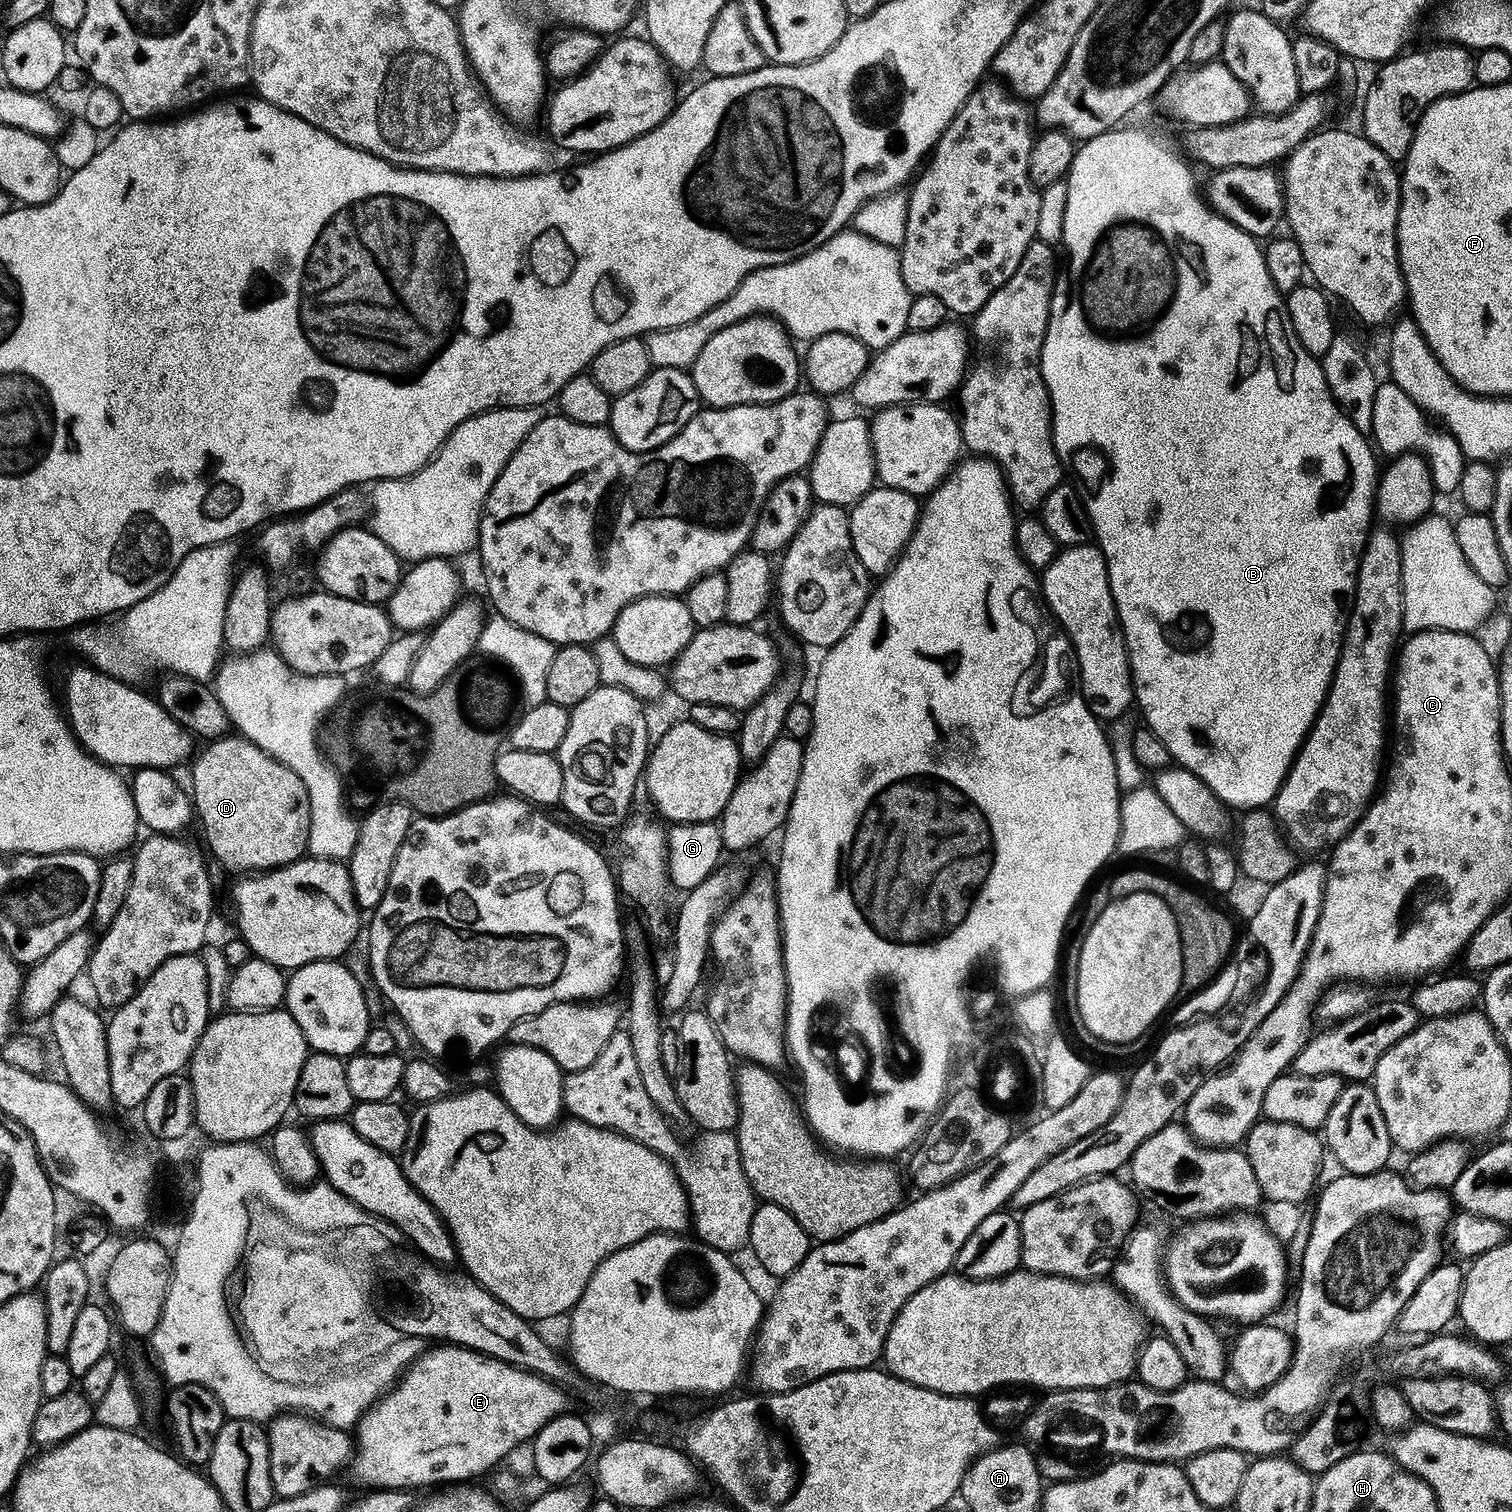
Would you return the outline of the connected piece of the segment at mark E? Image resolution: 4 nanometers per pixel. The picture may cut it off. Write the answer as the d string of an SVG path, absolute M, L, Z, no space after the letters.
M441 1343L429 1348L404 1368L391 1389L369 1405L355 1425L355 1452L350 1469L353 1478L360 1484L368 1484L364 1486L369 1489L416 1490L419 1484L448 1486L453 1482L475 1481L475 1476L491 1473L499 1460L506 1459L515 1450L516 1444L531 1441L553 1416L562 1416L569 1411L569 1393L535 1372L515 1368L513 1364L483 1356L473 1348L462 1348L459 1344Z

